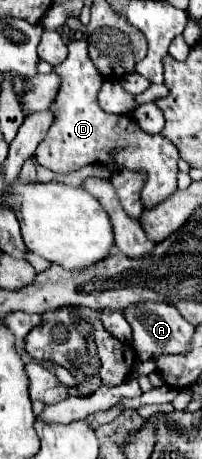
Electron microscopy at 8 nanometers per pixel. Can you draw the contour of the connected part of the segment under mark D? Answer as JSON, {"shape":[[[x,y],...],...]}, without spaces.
{"shape":[[[70,41],[68,43],[68,59],[64,63],[60,63],[58,67],[54,67],[54,71],[62,77],[62,85],[58,91],[58,99],[54,101],[54,105],[50,107],[50,111],[54,111],[54,123],[48,129],[48,135],[44,137],[44,141],[38,145],[36,149],[36,159],[42,167],[54,171],[54,173],[72,173],[78,171],[86,165],[92,163],[102,163],[108,165],[112,171],[118,169],[128,169],[134,173],[144,173],[144,187],[142,187],[142,205],[146,209],[162,203],[164,199],[168,199],[174,191],[176,191],[176,177],[178,177],[178,149],[174,147],[174,143],[170,143],[170,139],[166,139],[164,135],[148,135],[140,129],[140,125],[134,121],[134,117],[130,115],[114,115],[114,113],[106,113],[102,111],[102,107],[98,105],[98,91],[104,83],[102,75],[98,73],[98,69],[92,65],[90,57],[88,57],[88,43],[86,41]]]}

